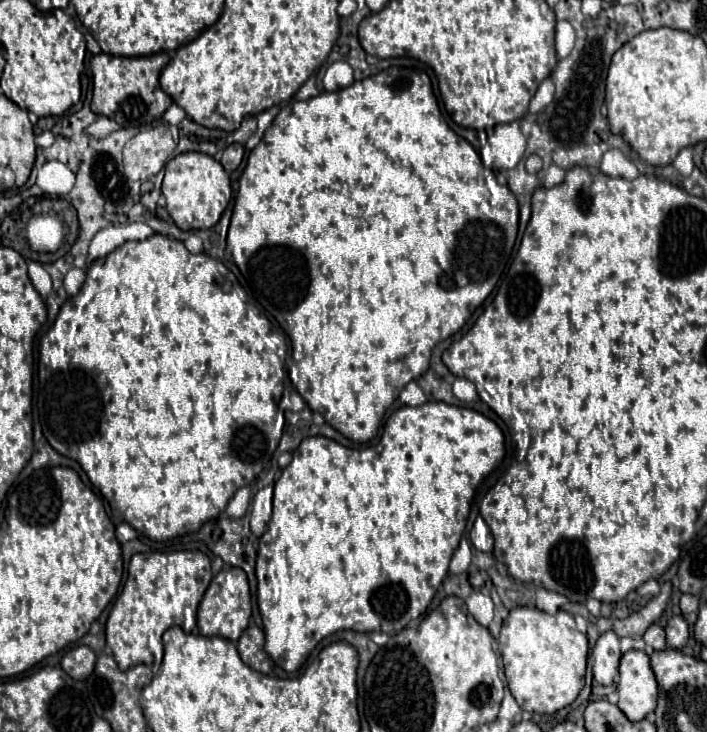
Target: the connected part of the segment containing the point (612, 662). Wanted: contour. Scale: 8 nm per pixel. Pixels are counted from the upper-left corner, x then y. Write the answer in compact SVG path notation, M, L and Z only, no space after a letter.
M606 631L596 641L590 659L594 669L594 679L600 685L612 685L618 675L618 663L620 663L622 651L620 651L620 639L616 633Z

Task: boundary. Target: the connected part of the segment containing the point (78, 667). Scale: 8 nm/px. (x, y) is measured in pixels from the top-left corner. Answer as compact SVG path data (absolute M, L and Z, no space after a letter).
M86 645L72 647L62 659L62 669L70 677L76 677L80 681L90 677L90 673L94 671L94 665L96 665L96 653Z

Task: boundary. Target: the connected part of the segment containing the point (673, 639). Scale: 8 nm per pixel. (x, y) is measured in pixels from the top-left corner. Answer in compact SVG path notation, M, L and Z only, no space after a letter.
M676 615L672 619L668 619L668 625L666 625L666 641L668 641L668 647L672 649L682 649L688 641L688 635L690 635L690 629L684 621L682 615Z

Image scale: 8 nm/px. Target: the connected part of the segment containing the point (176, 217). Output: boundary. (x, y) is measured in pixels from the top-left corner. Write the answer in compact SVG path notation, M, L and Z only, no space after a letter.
M180 153L166 163L164 181L162 181L162 195L166 197L166 211L170 213L172 221L184 231L198 231L210 229L218 223L220 215L224 213L232 191L230 191L230 177L224 167L206 153Z

